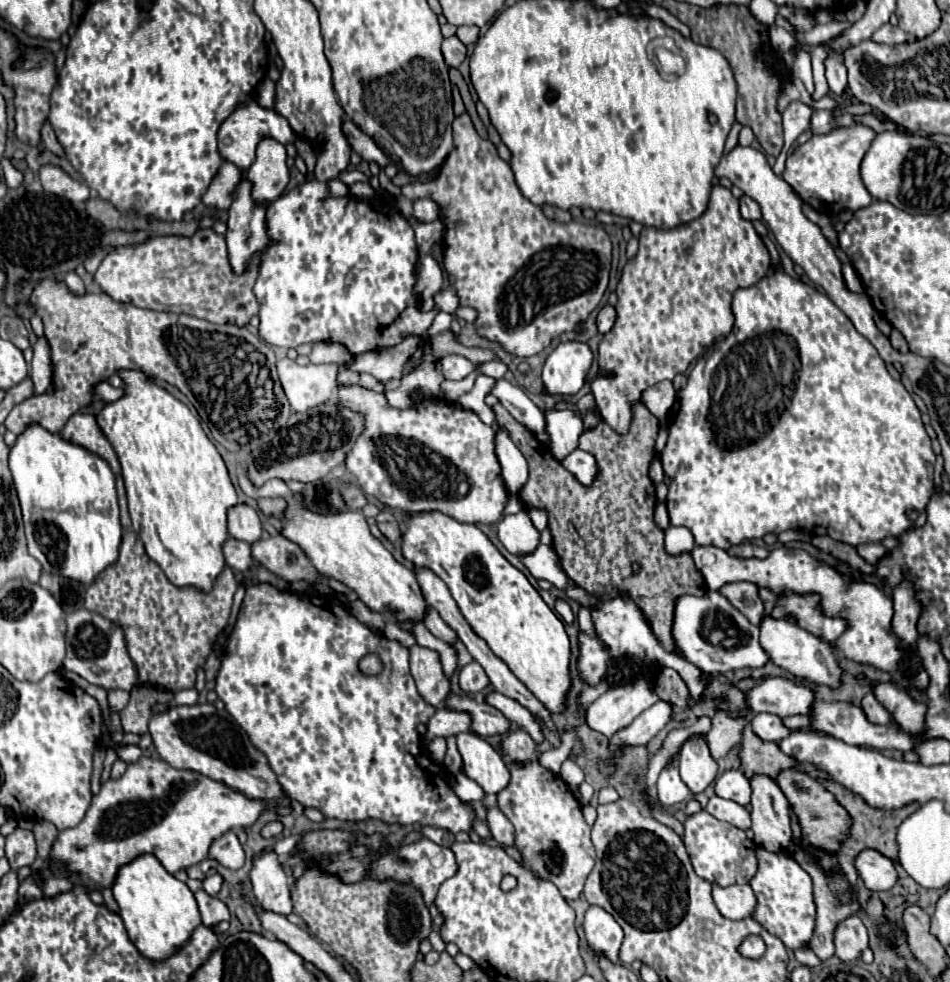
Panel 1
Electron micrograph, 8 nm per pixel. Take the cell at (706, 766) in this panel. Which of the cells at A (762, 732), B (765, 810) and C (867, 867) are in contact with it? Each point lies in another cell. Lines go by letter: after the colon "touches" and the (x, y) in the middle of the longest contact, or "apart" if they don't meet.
A: apart
B: apart
C: apart

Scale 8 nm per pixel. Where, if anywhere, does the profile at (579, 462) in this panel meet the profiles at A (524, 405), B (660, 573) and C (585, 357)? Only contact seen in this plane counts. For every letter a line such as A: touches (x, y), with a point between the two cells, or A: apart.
A: apart
B: touches (574, 474)
C: apart

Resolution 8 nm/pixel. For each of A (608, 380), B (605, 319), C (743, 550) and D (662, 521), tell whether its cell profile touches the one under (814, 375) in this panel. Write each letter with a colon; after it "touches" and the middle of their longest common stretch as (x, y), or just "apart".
A: touches (731, 305)
B: apart
C: touches (741, 543)
D: touches (667, 513)

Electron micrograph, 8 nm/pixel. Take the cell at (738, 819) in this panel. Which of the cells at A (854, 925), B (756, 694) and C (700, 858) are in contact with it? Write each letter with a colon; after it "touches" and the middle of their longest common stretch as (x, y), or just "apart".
A: apart
B: apart
C: touches (723, 820)

